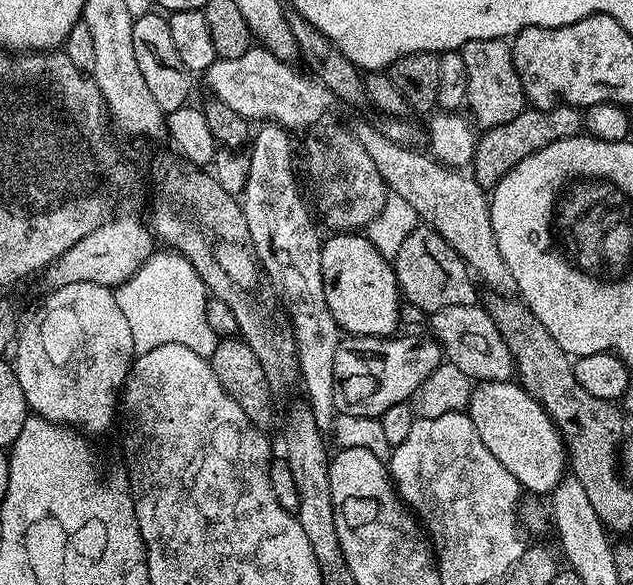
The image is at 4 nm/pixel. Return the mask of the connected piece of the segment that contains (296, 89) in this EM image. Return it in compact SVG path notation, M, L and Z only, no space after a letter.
M253 47L246 51L246 55L238 55L238 59L218 59L203 74L202 81L208 84L208 89L215 100L226 103L230 111L238 111L238 115L248 118L252 123L275 123L289 131L295 129L311 130L315 121L320 121L332 109L334 98L332 92L321 83L315 75L296 70L295 64L279 61L270 50L263 47Z

